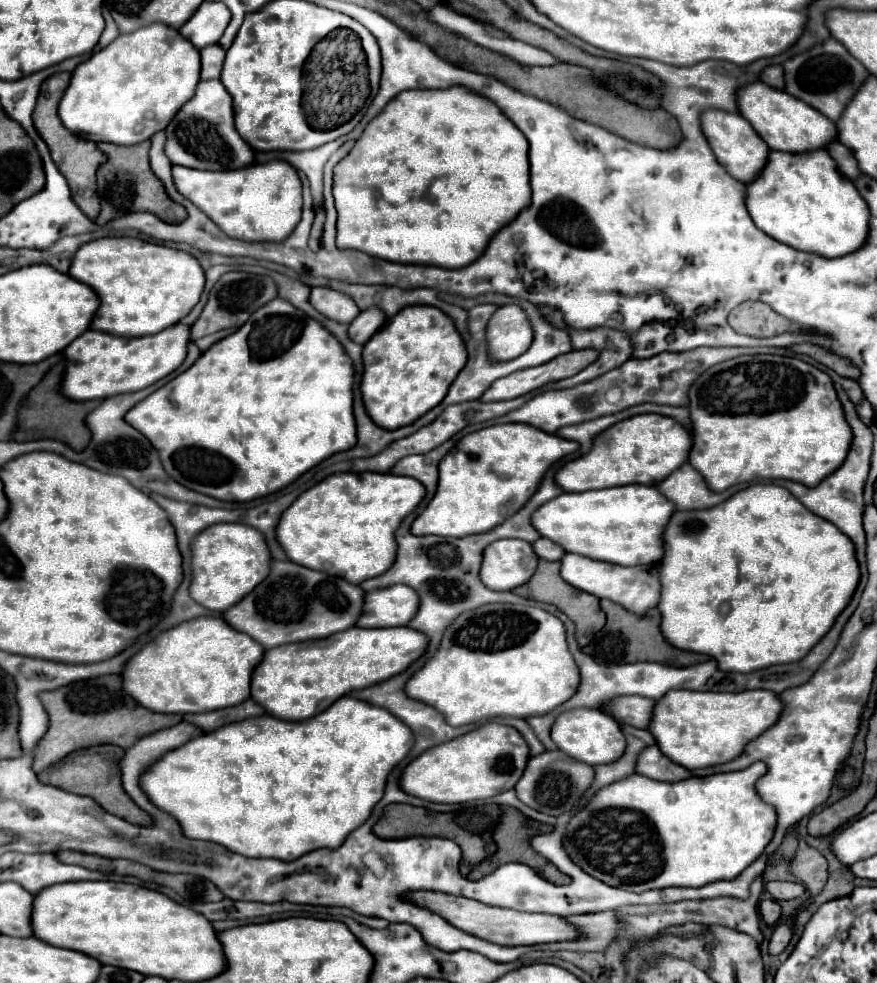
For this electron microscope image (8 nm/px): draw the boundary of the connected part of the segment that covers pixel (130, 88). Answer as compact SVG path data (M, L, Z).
M148 25L130 35L116 37L106 49L92 55L88 61L80 63L72 73L70 85L58 105L58 115L62 125L72 133L78 133L90 141L106 141L116 145L138 145L148 141L154 133L166 129L178 109L194 97L196 85L200 81L200 53L180 37L178 31L168 25Z

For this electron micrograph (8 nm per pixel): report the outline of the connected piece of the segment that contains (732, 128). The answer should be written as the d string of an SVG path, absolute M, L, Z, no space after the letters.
M714 111L714 113L706 113L702 115L702 129L706 133L706 139L718 159L718 163L738 181L742 181L744 185L752 183L754 179L760 177L762 169L768 163L768 155L770 149L768 145L762 141L762 137L758 137L758 133L754 133L752 125L736 113L722 113L722 111Z

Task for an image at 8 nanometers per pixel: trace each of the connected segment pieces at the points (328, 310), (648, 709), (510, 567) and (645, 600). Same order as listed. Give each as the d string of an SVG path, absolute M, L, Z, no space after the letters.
M314 287L312 293L310 293L310 303L314 305L314 309L336 321L336 323L352 323L360 309L356 307L356 303L344 295L344 293L338 293L338 291L332 291L332 289L326 289L326 287Z
M620 697L618 701L610 703L610 713L614 719L622 719L628 725L634 725L638 729L648 729L652 723L652 713L654 713L654 699L644 699L644 697Z
M500 539L486 547L480 579L488 589L512 591L530 581L538 567L538 557L528 541Z
M566 553L562 557L562 569L560 575L566 583L572 587L586 591L590 595L596 595L600 599L610 599L614 603L620 603L628 611L636 615L644 615L648 609L658 607L660 601L660 567L658 565L644 565L644 567L622 567L606 561L596 561L584 555Z

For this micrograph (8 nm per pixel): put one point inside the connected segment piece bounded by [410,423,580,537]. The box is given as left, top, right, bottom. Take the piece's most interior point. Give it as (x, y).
(490, 474)

